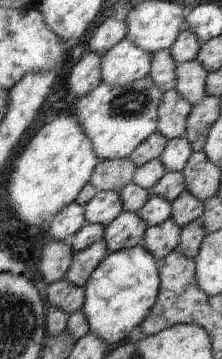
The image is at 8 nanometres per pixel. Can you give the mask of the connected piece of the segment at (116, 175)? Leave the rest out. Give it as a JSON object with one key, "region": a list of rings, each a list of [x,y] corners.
{"region":[[[127,158],[100,160],[93,170],[90,182],[99,190],[120,193],[134,178],[136,165]]]}

